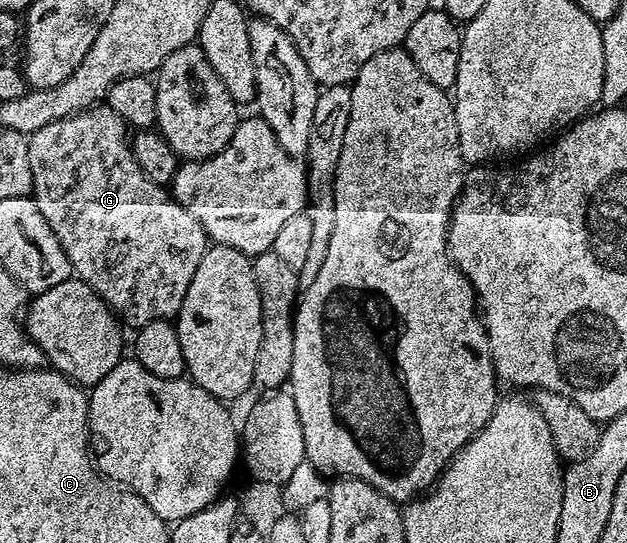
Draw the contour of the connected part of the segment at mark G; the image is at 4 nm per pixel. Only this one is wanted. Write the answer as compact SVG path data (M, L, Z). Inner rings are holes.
M98 104L98 112L93 112L91 108L80 110L76 113L80 120L72 120L72 126L56 126L55 124L46 124L42 128L42 142L28 142L28 152L30 154L30 172L32 173L32 193L31 197L35 198L42 216L46 216L46 224L54 228L54 236L58 236L58 244L62 244L62 252L72 265L72 273L75 277L80 278L100 297L113 314L124 318L132 325L132 328L139 328L159 322L161 320L175 319L176 314L182 308L182 300L186 296L186 288L190 288L190 280L194 280L194 272L202 260L202 256L208 251L210 239L207 232L202 228L182 204L178 204L176 199L165 187L154 184L138 168L138 160L134 160L132 147L130 145L130 127L127 122L118 116L107 104Z

